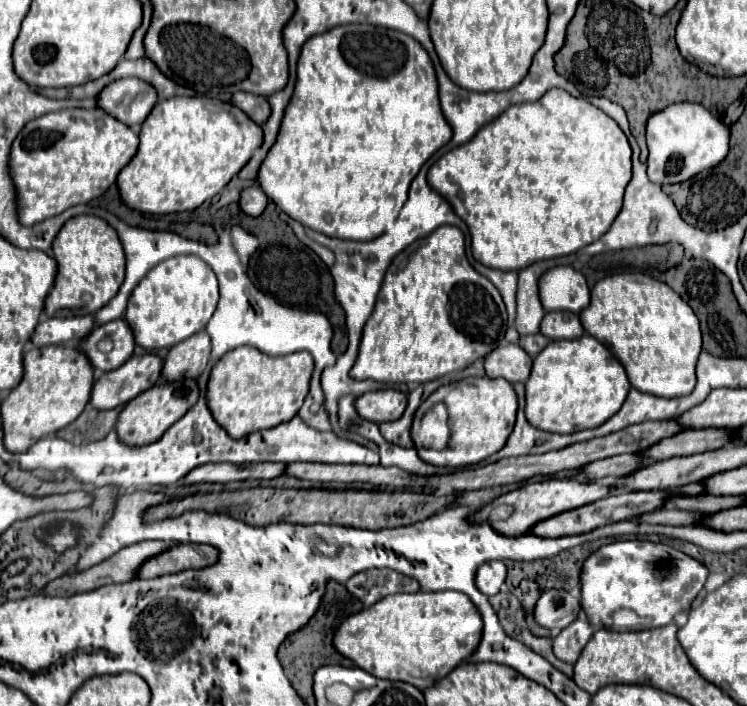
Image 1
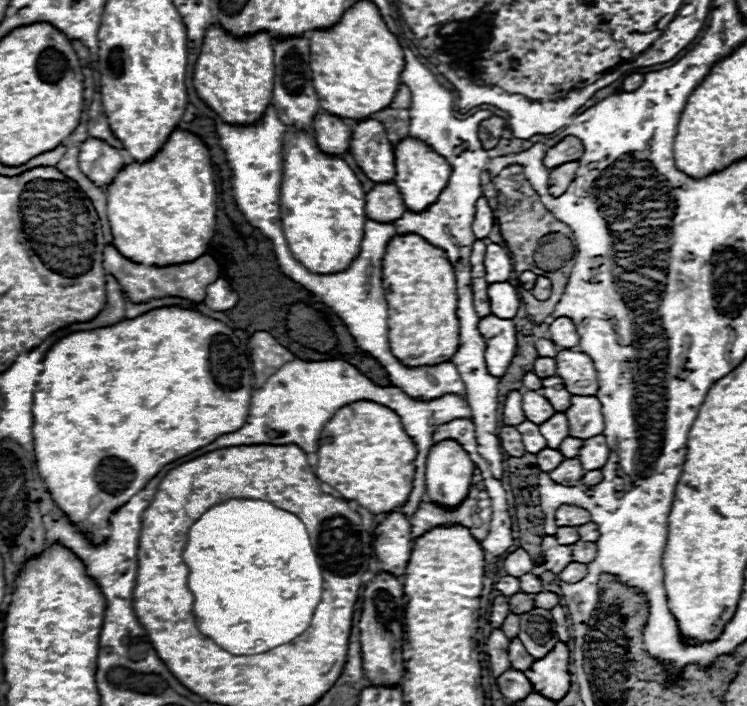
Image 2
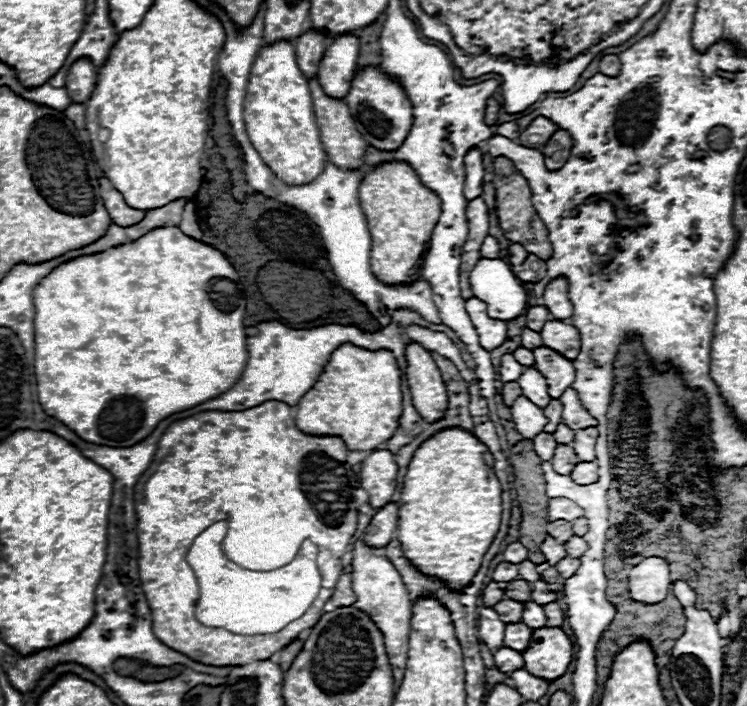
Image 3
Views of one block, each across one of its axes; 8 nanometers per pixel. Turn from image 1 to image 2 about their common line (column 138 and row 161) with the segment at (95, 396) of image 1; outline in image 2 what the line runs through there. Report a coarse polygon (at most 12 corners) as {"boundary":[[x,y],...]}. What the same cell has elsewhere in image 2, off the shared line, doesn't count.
{"boundary":[[366,118],[350,152],[372,182],[396,176],[384,126]]}

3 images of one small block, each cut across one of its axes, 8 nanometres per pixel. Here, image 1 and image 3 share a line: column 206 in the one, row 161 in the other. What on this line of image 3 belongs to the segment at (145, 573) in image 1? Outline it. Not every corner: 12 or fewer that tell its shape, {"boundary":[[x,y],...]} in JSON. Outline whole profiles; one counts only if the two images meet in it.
{"boundary":[[556,130],[540,148],[548,170],[562,168],[570,156],[570,134]]}

